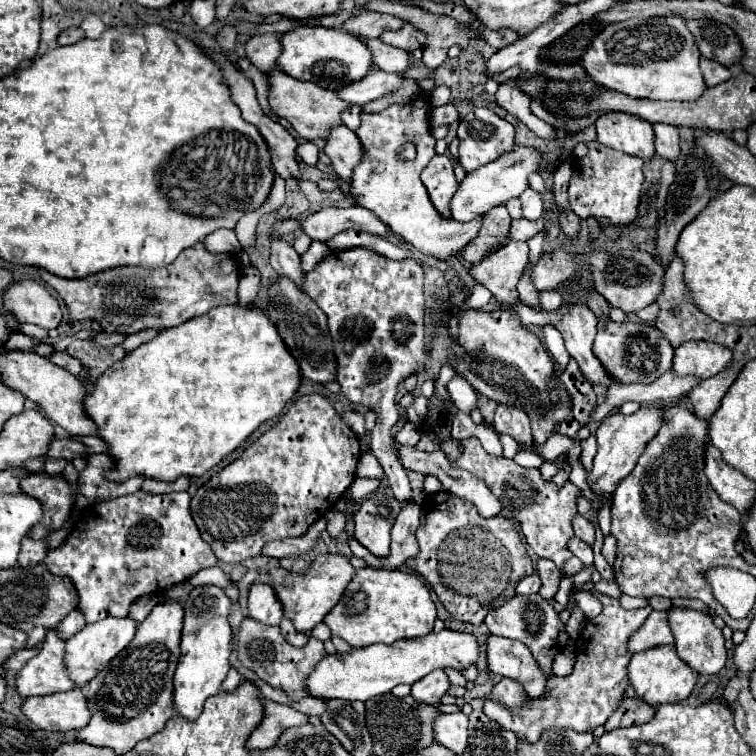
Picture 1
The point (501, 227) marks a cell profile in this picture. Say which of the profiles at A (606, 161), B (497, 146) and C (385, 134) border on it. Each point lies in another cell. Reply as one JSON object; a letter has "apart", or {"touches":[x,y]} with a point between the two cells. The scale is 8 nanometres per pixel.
{"A":"apart","B":"apart","C":{"touches":[476,235]}}

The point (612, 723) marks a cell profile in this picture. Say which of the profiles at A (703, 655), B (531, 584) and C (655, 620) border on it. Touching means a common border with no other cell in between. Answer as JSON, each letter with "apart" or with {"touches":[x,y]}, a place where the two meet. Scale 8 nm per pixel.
{"A":"apart","B":"apart","C":"apart"}

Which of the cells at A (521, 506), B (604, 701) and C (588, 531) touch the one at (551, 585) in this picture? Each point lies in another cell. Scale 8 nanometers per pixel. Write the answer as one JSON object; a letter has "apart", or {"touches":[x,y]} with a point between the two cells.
{"A":{"touches":[554,563]},"B":"apart","C":"apart"}

